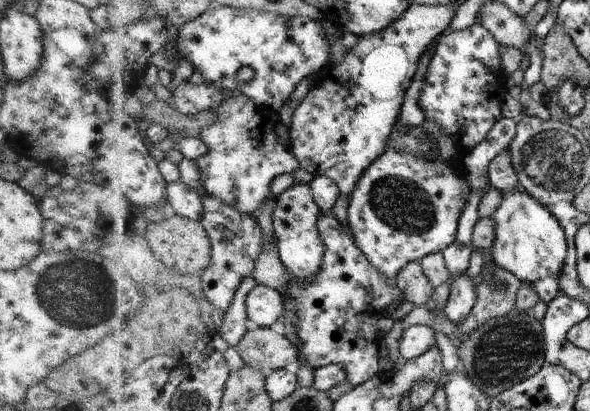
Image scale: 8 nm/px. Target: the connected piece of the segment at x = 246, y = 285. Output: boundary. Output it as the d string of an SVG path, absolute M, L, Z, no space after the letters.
M254 276L246 277L242 283L233 306L229 308L227 318L220 333L233 346L238 347L242 339L253 329L252 320L247 309L247 298L250 292L259 285Z

